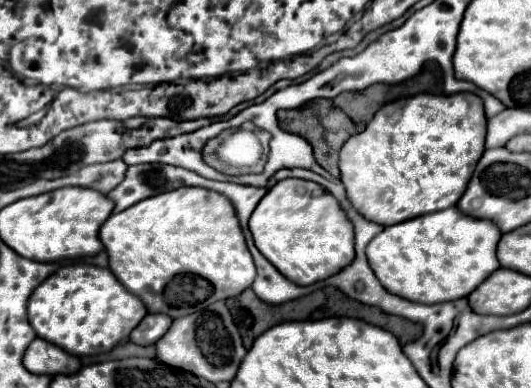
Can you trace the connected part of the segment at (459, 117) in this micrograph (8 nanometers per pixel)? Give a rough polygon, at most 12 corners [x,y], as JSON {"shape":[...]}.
{"shape":[[473,93],[397,99],[341,149],[383,227],[455,207],[485,151]]}

